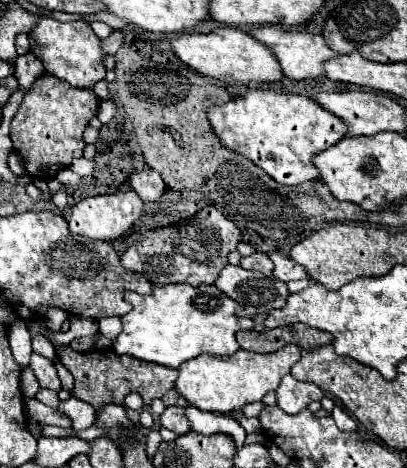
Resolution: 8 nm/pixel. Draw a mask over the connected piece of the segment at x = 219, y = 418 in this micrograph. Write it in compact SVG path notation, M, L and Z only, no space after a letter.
M192 405L186 407L186 417L192 423L192 429L202 433L202 435L214 435L214 433L226 433L234 439L236 447L244 445L246 431L240 427L240 423L230 417L230 415L220 415L220 413L204 413Z

